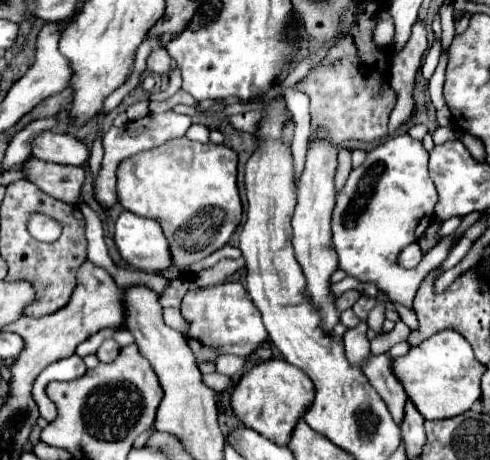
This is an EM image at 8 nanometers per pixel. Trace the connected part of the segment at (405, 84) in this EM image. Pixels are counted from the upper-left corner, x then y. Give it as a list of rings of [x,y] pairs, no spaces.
[[[423,22],[413,24],[413,32],[409,42],[405,44],[403,50],[397,52],[397,56],[391,62],[391,88],[397,92],[397,106],[391,112],[388,122],[389,134],[395,134],[399,126],[411,116],[415,100],[413,100],[413,90],[415,90],[415,76],[421,68],[421,60],[425,50],[429,48],[427,40],[427,30]]]

